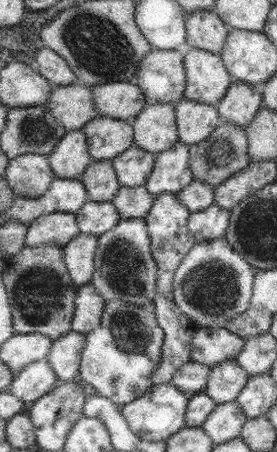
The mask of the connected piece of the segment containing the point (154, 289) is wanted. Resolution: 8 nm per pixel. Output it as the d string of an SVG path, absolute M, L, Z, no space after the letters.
M123 218L114 230L99 236L92 284L106 300L121 299L145 305L158 294L158 264L152 255L151 236L145 218Z

